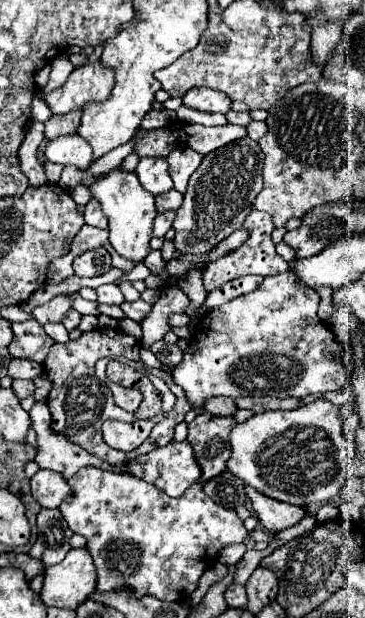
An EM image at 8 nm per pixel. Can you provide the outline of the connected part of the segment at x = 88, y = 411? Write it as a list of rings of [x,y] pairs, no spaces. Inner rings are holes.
[[[94,329],[90,333],[84,333],[80,335],[80,339],[76,341],[68,341],[68,343],[56,343],[50,353],[48,353],[48,359],[44,363],[44,369],[46,369],[46,375],[50,377],[50,381],[54,383],[50,395],[48,395],[48,407],[50,407],[50,413],[52,413],[52,431],[58,433],[58,435],[64,435],[66,439],[70,439],[72,443],[80,445],[82,449],[86,449],[90,455],[96,455],[100,457],[102,461],[106,461],[108,465],[112,467],[120,467],[120,465],[126,465],[130,459],[138,457],[138,455],[144,455],[144,453],[150,453],[158,447],[164,447],[166,443],[172,441],[174,437],[174,427],[178,423],[184,421],[184,415],[190,411],[190,405],[182,387],[178,387],[174,381],[166,381],[172,389],[172,393],[176,395],[176,405],[174,409],[169,413],[166,413],[164,417],[166,419],[160,419],[160,423],[154,425],[150,437],[134,451],[130,453],[124,453],[124,451],[116,451],[116,449],[110,449],[104,439],[102,439],[102,423],[106,419],[118,419],[120,417],[120,409],[116,407],[114,403],[114,397],[112,397],[112,391],[110,387],[106,387],[96,375],[94,375],[94,365],[98,359],[102,357],[108,357],[108,355],[126,355],[128,359],[132,361],[140,361],[140,343],[122,333],[120,329]]]

